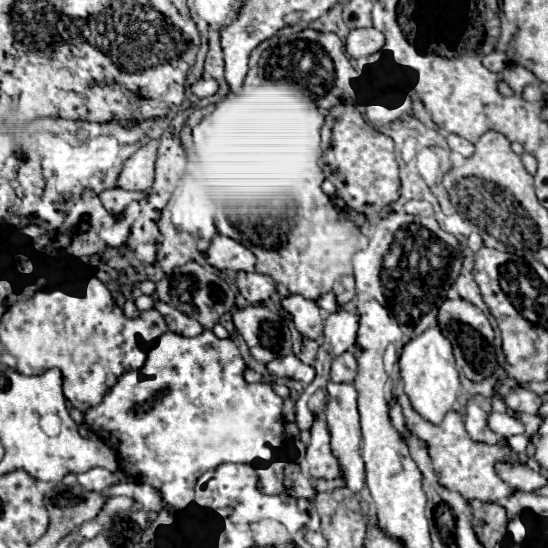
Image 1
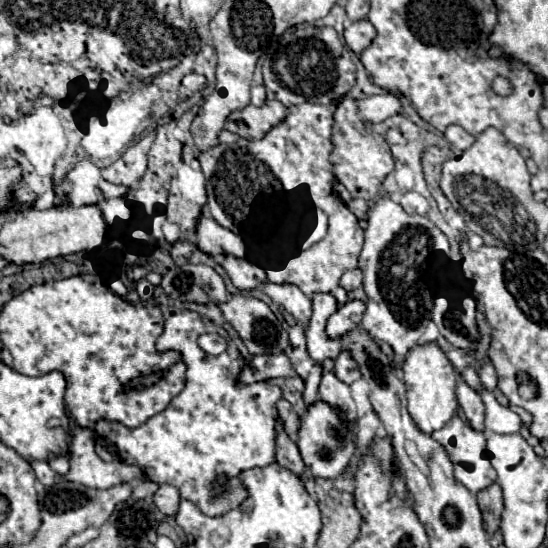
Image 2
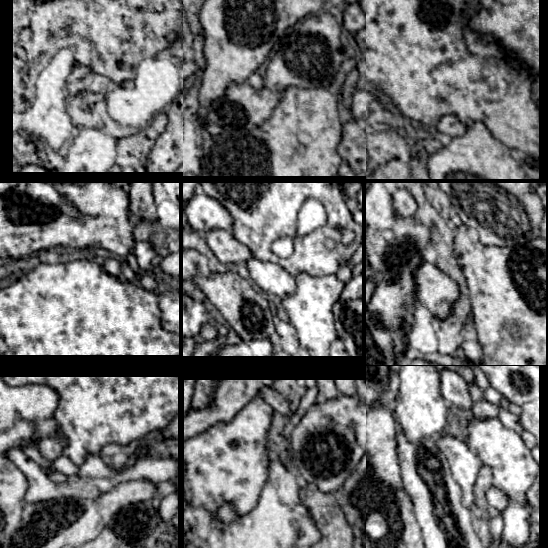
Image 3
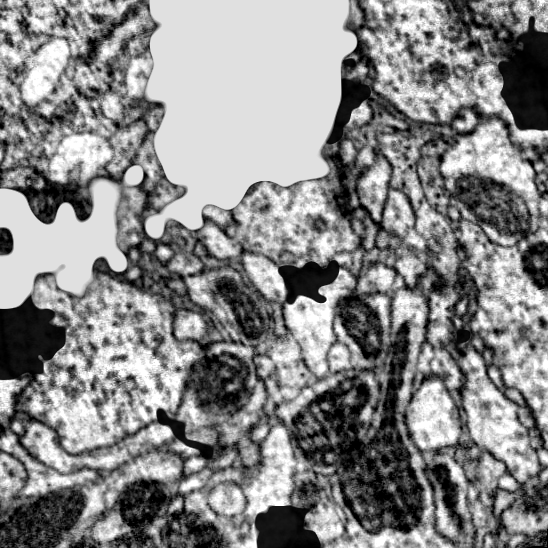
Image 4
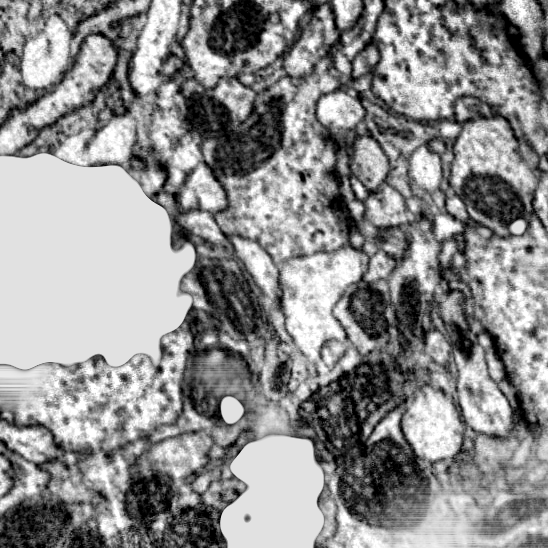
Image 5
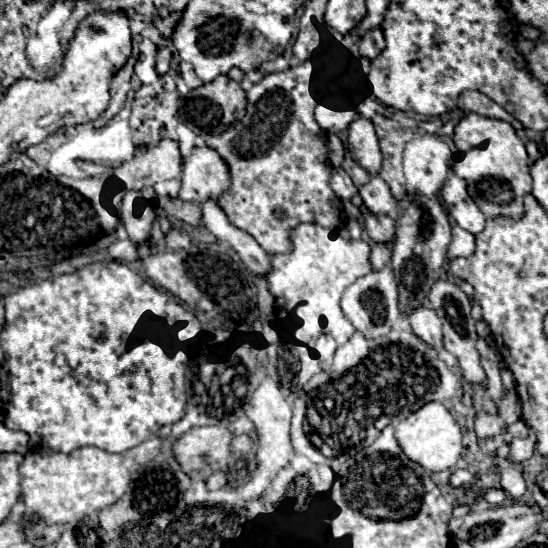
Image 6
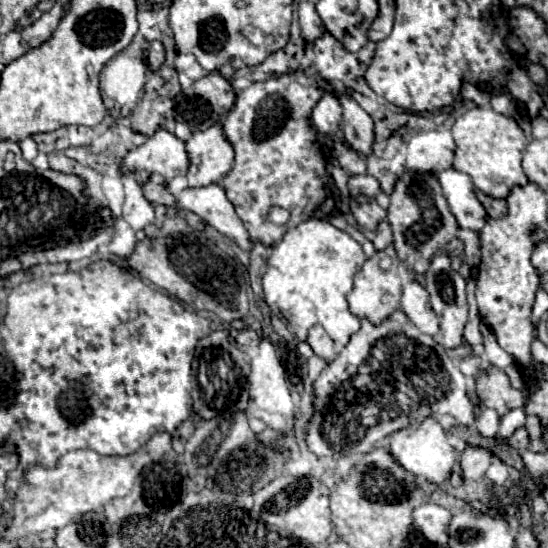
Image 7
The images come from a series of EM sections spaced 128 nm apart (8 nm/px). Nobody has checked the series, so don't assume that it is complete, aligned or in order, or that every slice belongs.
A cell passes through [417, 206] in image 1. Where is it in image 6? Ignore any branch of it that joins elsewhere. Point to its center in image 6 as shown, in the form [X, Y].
[378, 200]

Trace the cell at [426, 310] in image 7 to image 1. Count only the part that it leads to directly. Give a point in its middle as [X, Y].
[477, 420]

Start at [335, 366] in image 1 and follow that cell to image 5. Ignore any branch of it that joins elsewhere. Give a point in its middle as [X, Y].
[333, 352]

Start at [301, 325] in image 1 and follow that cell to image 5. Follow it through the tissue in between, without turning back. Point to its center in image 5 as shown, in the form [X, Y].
[263, 270]

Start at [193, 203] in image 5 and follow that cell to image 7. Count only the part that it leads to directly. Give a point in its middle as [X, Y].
[210, 157]

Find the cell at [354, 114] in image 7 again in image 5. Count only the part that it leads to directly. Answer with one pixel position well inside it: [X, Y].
[369, 164]

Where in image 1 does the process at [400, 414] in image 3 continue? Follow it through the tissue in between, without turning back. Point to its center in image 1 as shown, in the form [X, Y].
[428, 369]

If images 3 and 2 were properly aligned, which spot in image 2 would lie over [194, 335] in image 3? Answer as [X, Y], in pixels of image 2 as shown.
[198, 344]

